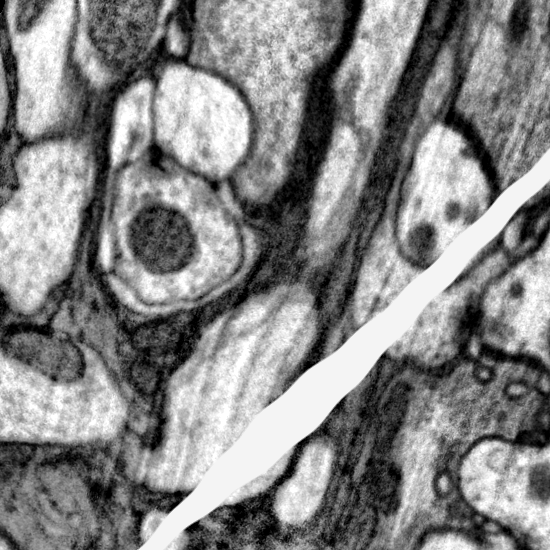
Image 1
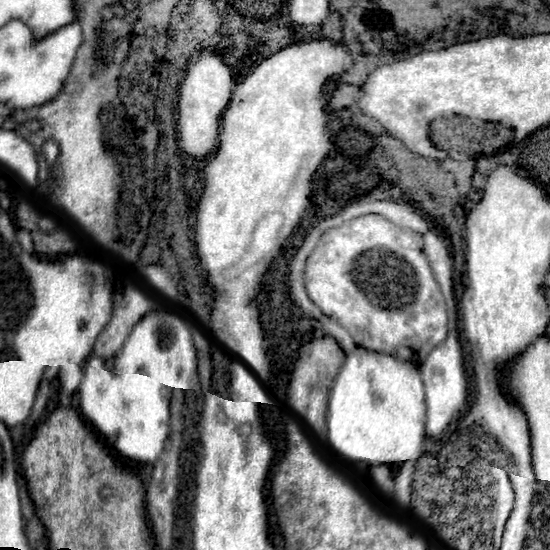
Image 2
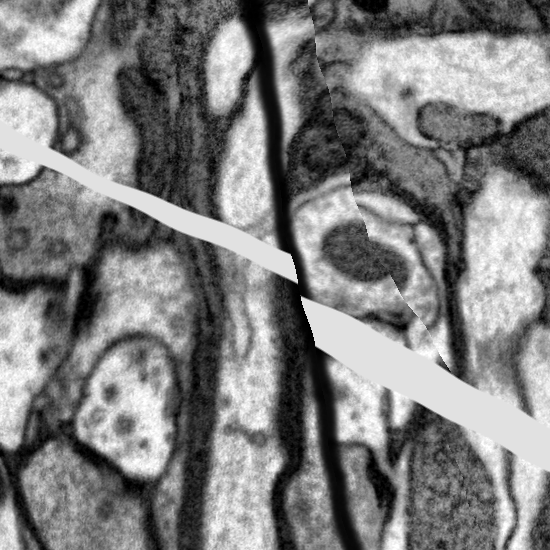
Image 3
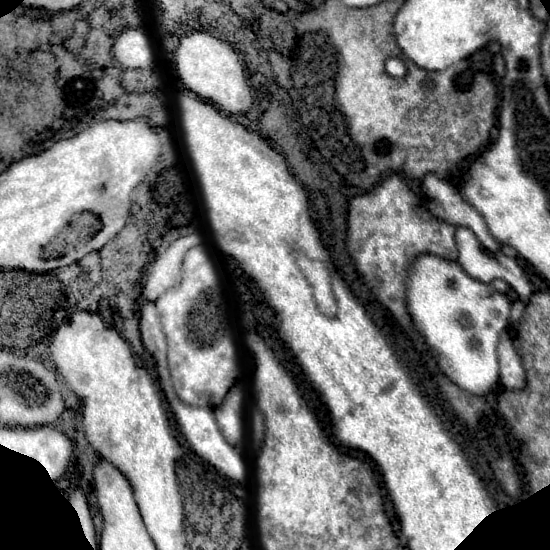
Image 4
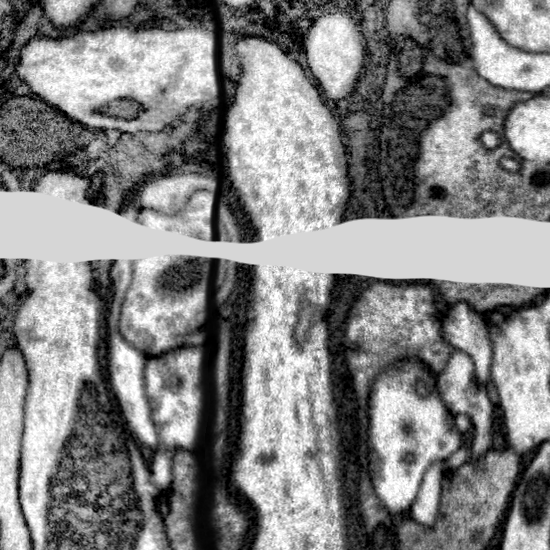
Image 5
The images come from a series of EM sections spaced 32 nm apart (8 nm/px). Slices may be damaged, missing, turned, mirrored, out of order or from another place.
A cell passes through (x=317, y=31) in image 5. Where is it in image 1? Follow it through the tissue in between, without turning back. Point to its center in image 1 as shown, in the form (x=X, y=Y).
(x=297, y=497)

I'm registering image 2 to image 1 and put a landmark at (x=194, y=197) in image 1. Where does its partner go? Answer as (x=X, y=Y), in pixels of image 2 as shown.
(x=371, y=328)

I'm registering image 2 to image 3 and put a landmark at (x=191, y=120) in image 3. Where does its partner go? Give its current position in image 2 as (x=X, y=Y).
(x=168, y=156)

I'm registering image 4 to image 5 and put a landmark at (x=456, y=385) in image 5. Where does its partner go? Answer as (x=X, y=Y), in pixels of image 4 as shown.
(x=473, y=259)

